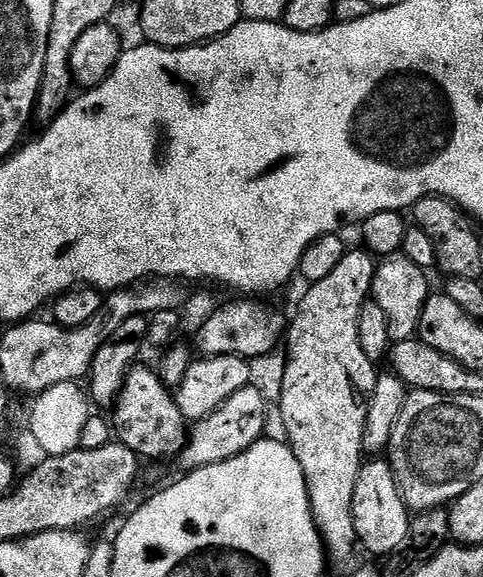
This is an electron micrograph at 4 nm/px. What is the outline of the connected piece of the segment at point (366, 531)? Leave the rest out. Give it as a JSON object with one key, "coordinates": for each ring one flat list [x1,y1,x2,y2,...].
{"coordinates":[[383,458,368,459,357,474,357,486,353,489,353,526,362,551,364,548,371,556,390,557,391,553,408,543,412,519,390,463]]}

